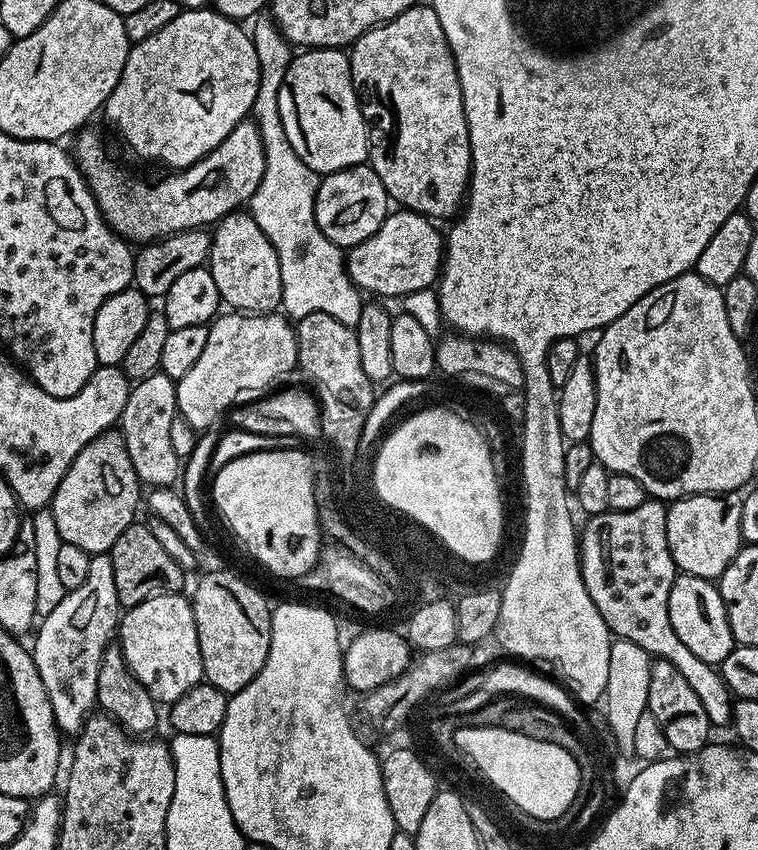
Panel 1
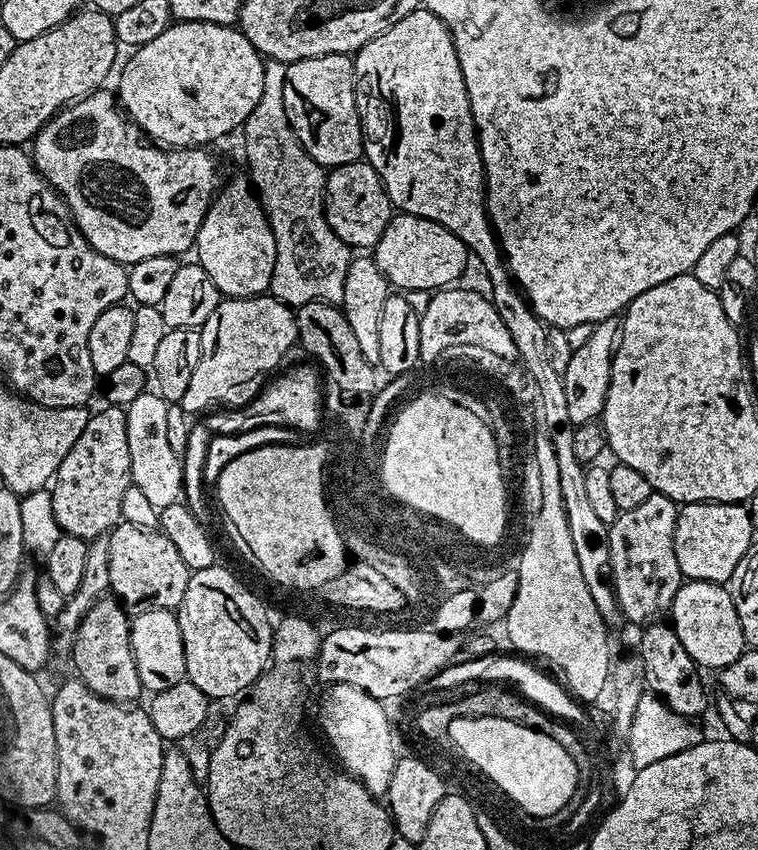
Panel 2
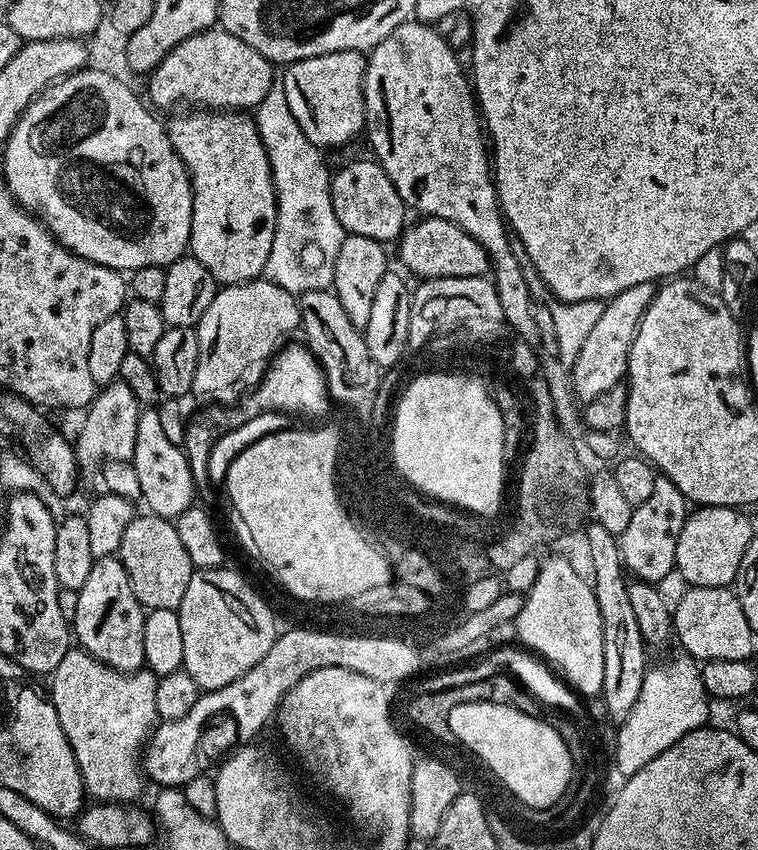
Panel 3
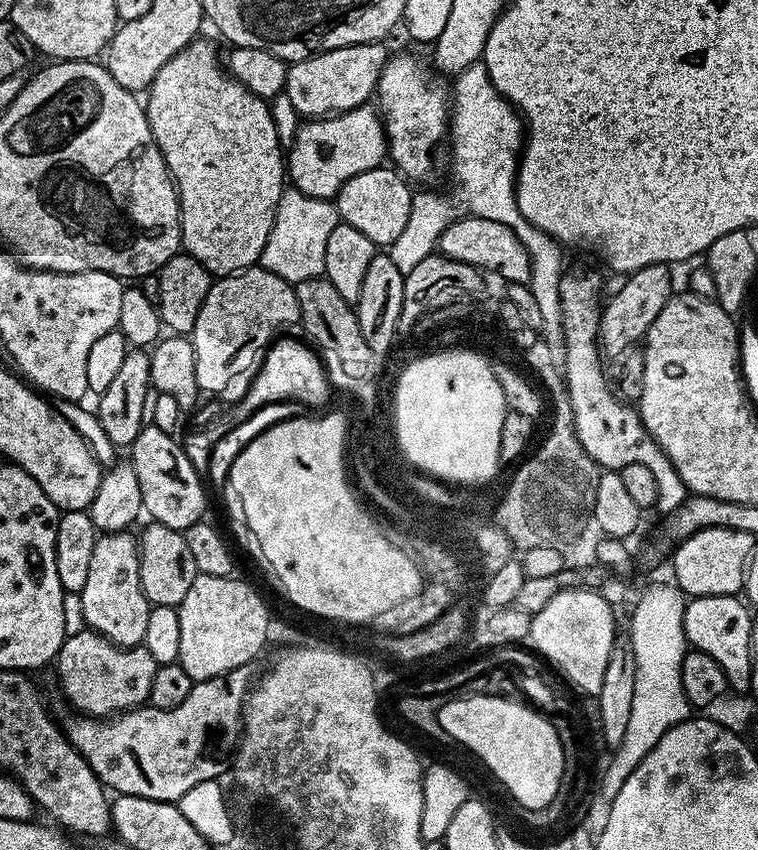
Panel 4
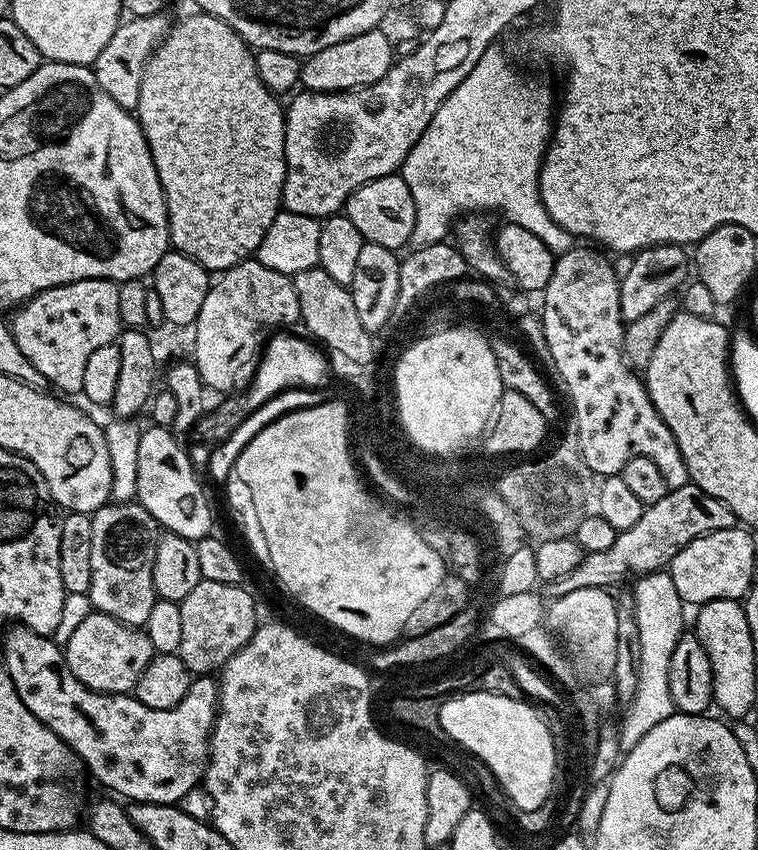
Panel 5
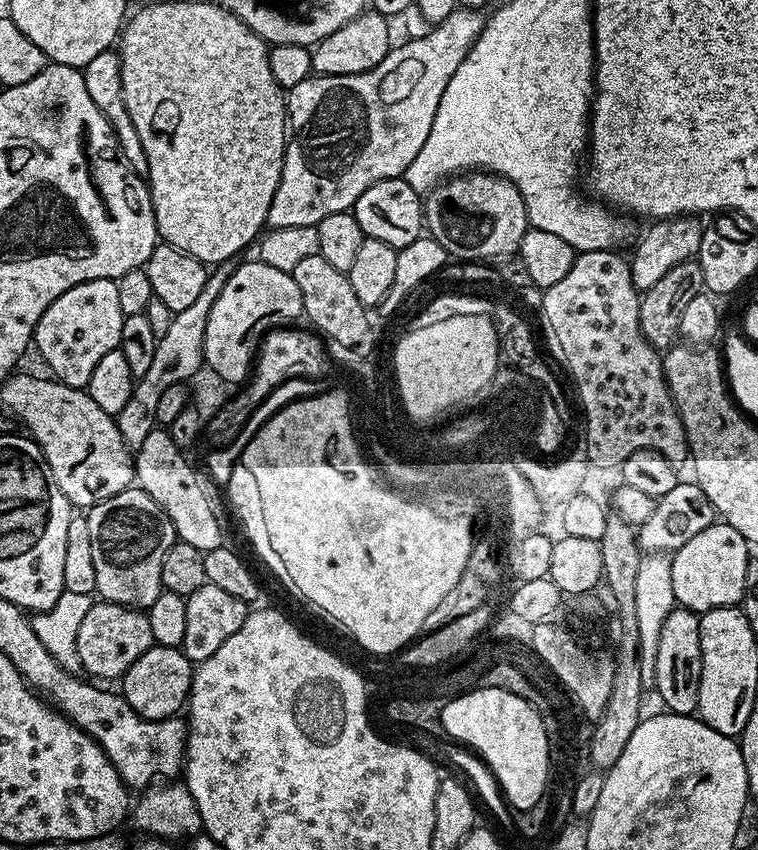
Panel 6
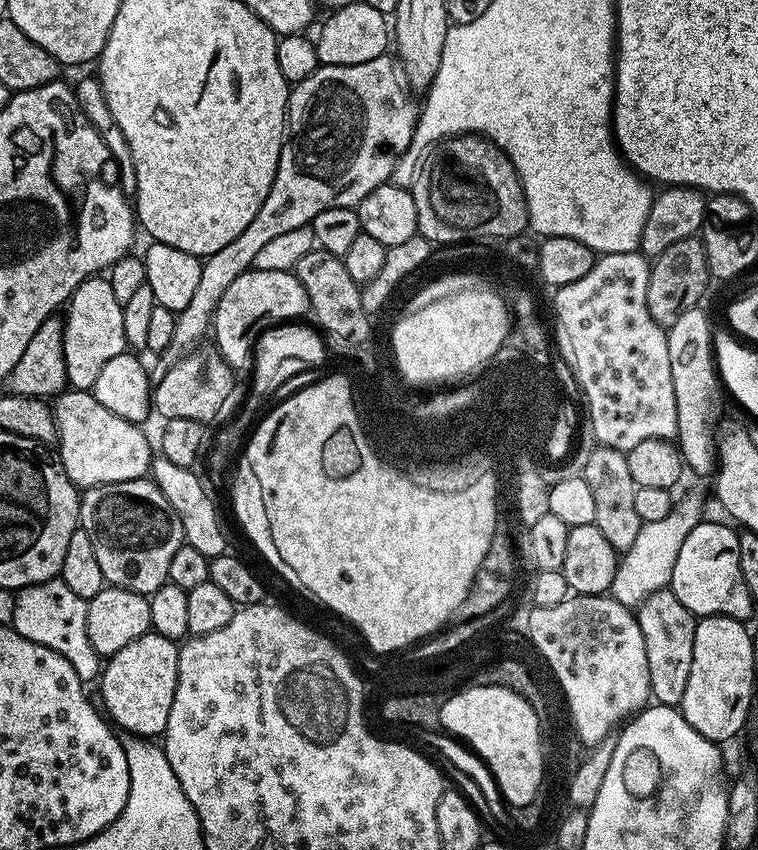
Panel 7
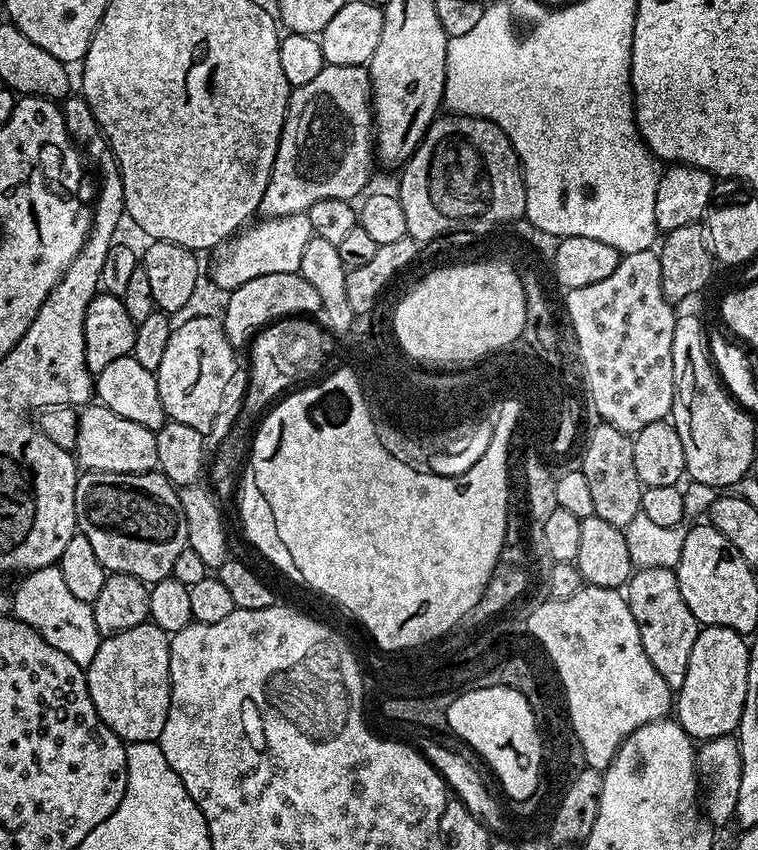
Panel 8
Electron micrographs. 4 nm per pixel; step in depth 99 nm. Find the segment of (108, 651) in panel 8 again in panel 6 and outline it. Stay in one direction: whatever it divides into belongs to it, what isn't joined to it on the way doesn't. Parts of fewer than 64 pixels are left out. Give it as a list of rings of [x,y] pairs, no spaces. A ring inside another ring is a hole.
[[[156,644],[126,670],[122,677],[122,695],[125,702],[142,718],[166,720],[185,707],[192,685],[193,661],[187,660],[180,648]]]

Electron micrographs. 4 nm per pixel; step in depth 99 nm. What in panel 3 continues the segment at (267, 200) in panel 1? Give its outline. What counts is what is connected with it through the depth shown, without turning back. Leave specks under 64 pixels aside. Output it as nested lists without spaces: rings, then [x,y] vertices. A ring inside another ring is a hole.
[[[273,82],[270,90],[266,90],[266,98],[254,109],[254,119],[262,146],[266,146],[276,191],[276,233],[263,275],[293,294],[331,289],[334,258],[338,258],[338,246],[342,246],[346,233],[334,214],[330,170],[323,162],[325,155],[302,134],[302,126],[298,126],[298,118],[290,111],[290,102],[286,102],[283,83]]]

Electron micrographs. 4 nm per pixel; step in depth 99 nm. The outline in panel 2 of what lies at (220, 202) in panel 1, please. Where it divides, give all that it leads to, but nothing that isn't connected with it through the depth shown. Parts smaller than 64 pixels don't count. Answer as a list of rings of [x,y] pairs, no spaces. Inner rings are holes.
[[[104,91],[89,92],[88,95],[72,101],[71,104],[61,108],[56,115],[50,117],[31,141],[30,155],[32,163],[44,175],[45,180],[63,196],[71,219],[86,238],[86,242],[90,242],[90,246],[94,246],[94,250],[98,250],[98,254],[106,254],[106,258],[114,258],[118,263],[125,266],[134,262],[142,262],[142,258],[158,258],[158,254],[179,257],[180,252],[186,251],[187,248],[189,251],[195,245],[196,235],[202,226],[202,218],[206,218],[208,208],[212,205],[218,191],[216,160],[208,153],[208,150],[201,150],[196,146],[191,148],[167,148],[153,142],[144,135],[143,130],[136,125],[136,121],[126,115],[124,109],[120,106],[119,99],[113,93],[111,96],[110,93]]]

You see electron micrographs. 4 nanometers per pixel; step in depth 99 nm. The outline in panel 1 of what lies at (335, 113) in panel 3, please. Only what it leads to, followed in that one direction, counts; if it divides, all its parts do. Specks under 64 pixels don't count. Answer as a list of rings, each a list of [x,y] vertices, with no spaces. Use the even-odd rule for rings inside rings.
[[[309,48],[293,55],[286,70],[286,78],[278,90],[278,114],[282,114],[282,130],[286,130],[290,146],[294,146],[294,154],[298,154],[298,158],[302,158],[302,162],[306,162],[312,172],[337,172],[368,160],[370,124],[364,119],[364,110],[356,95],[352,81],[352,61],[347,51],[339,48]]]

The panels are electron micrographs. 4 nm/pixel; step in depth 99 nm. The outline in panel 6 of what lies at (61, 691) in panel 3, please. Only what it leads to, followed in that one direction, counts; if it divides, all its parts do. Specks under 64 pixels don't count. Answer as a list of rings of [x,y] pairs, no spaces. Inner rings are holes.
[[[97,599],[79,623],[77,648],[83,671],[100,682],[119,681],[146,650],[154,647],[147,611]]]

